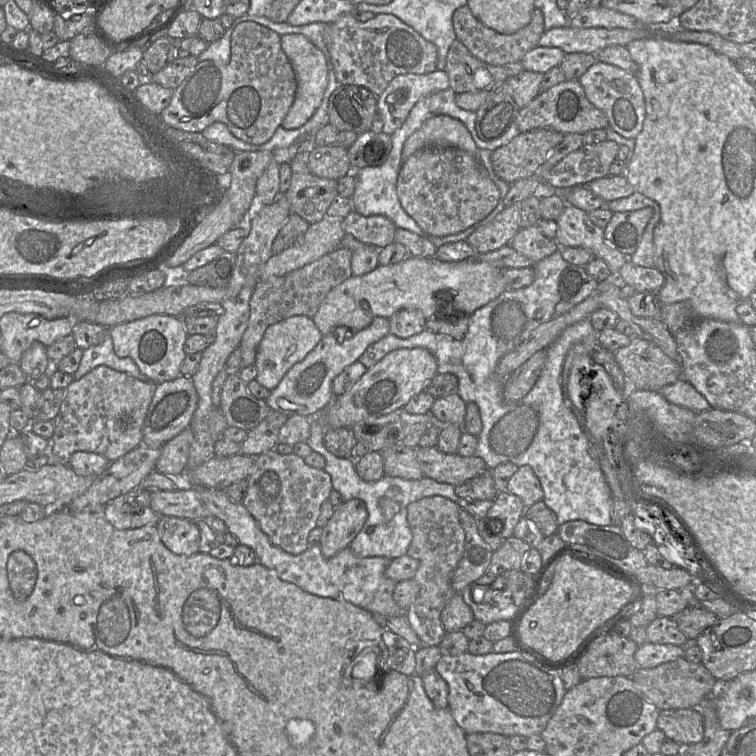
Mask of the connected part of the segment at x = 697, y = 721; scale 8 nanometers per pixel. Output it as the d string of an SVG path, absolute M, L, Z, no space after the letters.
M698 708L659 710L656 726L682 746L696 744L704 737L704 720Z

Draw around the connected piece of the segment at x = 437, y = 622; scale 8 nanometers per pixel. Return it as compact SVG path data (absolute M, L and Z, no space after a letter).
M443 496L424 497L407 507L412 541L406 555L419 561L413 580L420 590L414 603L406 610L405 617L422 645L427 647L438 646L447 633L441 622L441 612L456 594L452 587L452 575L463 555L465 543L459 510L457 503Z

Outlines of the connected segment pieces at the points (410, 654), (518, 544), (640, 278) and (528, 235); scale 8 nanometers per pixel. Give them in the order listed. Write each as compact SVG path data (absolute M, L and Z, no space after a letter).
M387 629L383 631L382 638L388 648L387 665L390 670L406 675L416 675L416 649L412 647L404 638Z
M514 536L504 539L500 548L492 553L486 574L501 575L508 570L519 570L523 557L532 546Z
M629 259L620 268L616 278L637 292L657 293L665 283L663 274L657 268L635 265Z
M538 226L520 229L509 245L534 263L541 261L561 248L556 240L546 237Z

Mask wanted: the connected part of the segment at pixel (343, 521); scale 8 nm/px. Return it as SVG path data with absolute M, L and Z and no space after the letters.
M359 499L345 501L336 507L332 517L322 527L319 546L323 557L331 558L348 548L367 518L366 505Z

